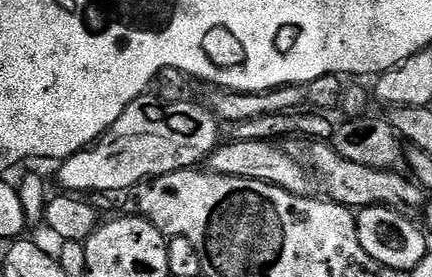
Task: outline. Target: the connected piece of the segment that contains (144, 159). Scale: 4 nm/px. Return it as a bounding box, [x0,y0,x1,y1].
[59,94,221,194]

